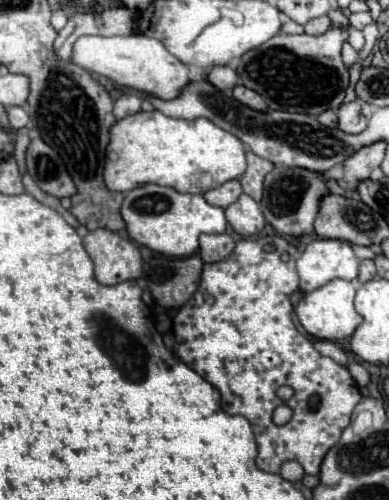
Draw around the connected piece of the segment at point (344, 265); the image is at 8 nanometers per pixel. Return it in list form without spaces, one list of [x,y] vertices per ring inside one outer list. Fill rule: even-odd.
[[[316,239],[306,245],[302,257],[296,261],[300,275],[300,289],[310,293],[332,279],[352,281],[358,277],[360,259],[350,243],[340,239]]]

